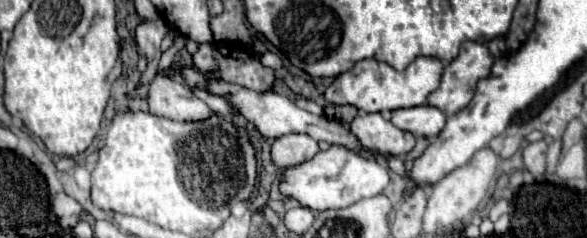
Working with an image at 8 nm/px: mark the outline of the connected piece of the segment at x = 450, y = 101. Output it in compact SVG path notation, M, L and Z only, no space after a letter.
M464 42L458 58L444 68L440 86L428 96L428 104L440 108L448 116L456 114L468 106L474 96L476 82L486 78L490 68L492 56L488 48L478 42Z

